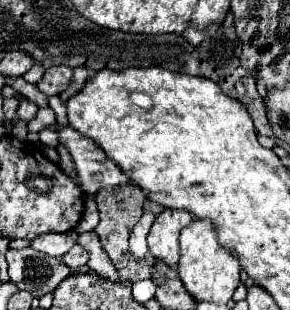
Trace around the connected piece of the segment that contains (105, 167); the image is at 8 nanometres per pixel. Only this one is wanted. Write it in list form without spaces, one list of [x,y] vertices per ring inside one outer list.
[[[54,123],[60,143],[70,151],[76,167],[76,183],[86,197],[94,197],[100,187],[130,183],[130,179],[106,159],[104,151],[92,139],[86,139],[72,127]]]

